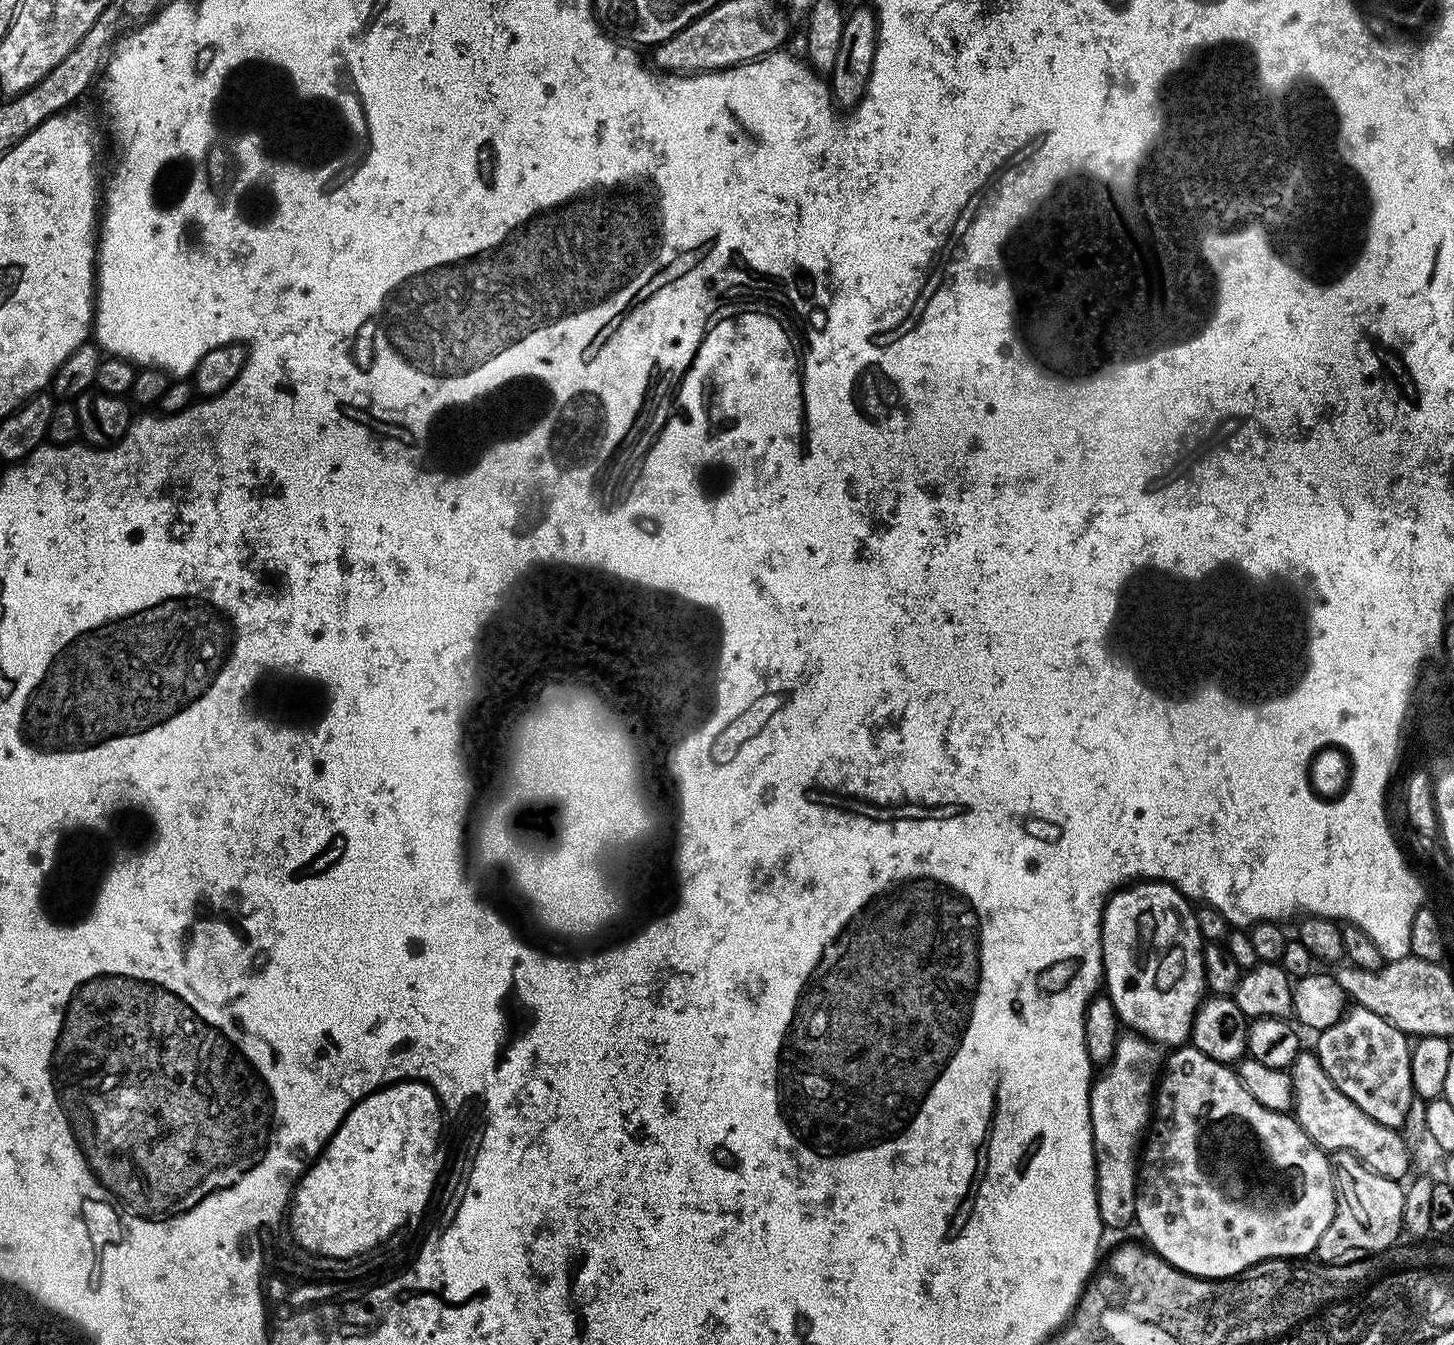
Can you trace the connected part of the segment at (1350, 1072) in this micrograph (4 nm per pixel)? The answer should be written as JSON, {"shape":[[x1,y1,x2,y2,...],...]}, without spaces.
{"shape":[[1360,1005,1349,1007,1340,1020,1317,1035,1314,1051,1320,1065,1338,1090,1370,1118,1384,1126,1401,1129,1415,1103,1410,1074,1411,1043,1389,1020]]}

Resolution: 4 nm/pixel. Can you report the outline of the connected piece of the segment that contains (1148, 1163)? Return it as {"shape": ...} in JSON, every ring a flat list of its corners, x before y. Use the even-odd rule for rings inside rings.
{"shape":[[1181,1046,1167,1053,1162,1064,1162,1075,1156,1086,1154,1119,1151,1121,1150,1131,1142,1148,1136,1182,1134,1224,1135,1227,1140,1227,1147,1247,1158,1253,1167,1264,1174,1265,1180,1272,1200,1276,1203,1280,1225,1280,1227,1276,1236,1276,1263,1260,1311,1257,1322,1234,1326,1234,1326,1226,1330,1226,1334,1217,1336,1217,1336,1181,1332,1178,1329,1153,1319,1148,1304,1133,1295,1115,1266,1110,1262,1102,1254,1102,1254,1098,1250,1098,1250,1090,1242,1086,1239,1075,1229,1065,1214,1062,1214,1058,1206,1058,1202,1050]]}

